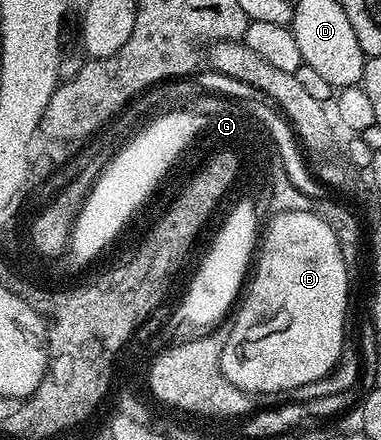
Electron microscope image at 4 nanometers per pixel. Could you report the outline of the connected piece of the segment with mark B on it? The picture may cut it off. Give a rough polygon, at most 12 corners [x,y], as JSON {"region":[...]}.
{"region":[[276,213],[219,359],[254,395],[339,361],[349,282],[333,227]]}

